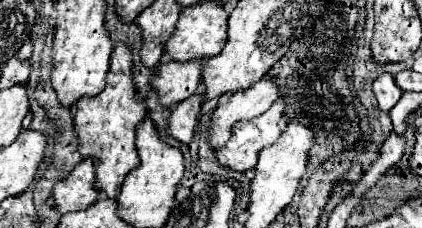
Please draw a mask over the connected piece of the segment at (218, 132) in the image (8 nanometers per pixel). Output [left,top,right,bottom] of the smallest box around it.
[210,77,282,149]

